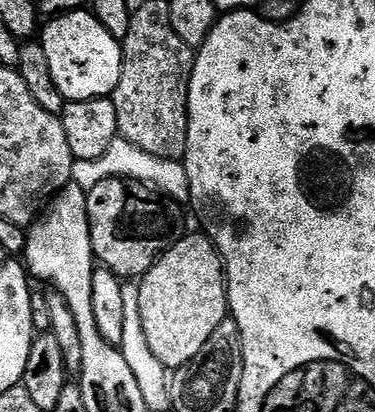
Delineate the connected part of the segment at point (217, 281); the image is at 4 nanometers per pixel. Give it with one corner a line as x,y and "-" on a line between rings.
204,234
198,236
182,235
177,243
165,251
162,256
154,260
151,270
140,277
139,283
139,314
143,318
143,334
147,334
147,346
151,346
151,354
155,354
155,358
159,358
159,362
163,362
163,366
167,370
176,370
182,368
187,362
191,362
191,358
195,358
195,354
199,354
199,350
203,350
207,338
211,338
211,334
215,334
215,330
219,327
219,322
223,322
229,316
229,290
225,287
225,266
221,262
221,255
217,253
217,248
213,241

